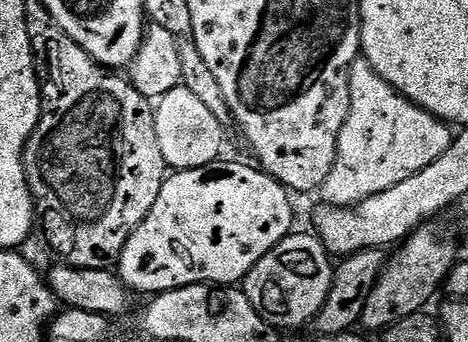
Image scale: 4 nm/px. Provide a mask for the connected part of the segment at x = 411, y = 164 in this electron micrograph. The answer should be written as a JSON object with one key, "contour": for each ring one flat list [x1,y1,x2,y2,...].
{"contour":[[362,56,351,65,349,96,349,116,337,140,335,166,321,187,326,205,355,206,369,200,369,196,409,180,451,147,452,127,398,94]]}

